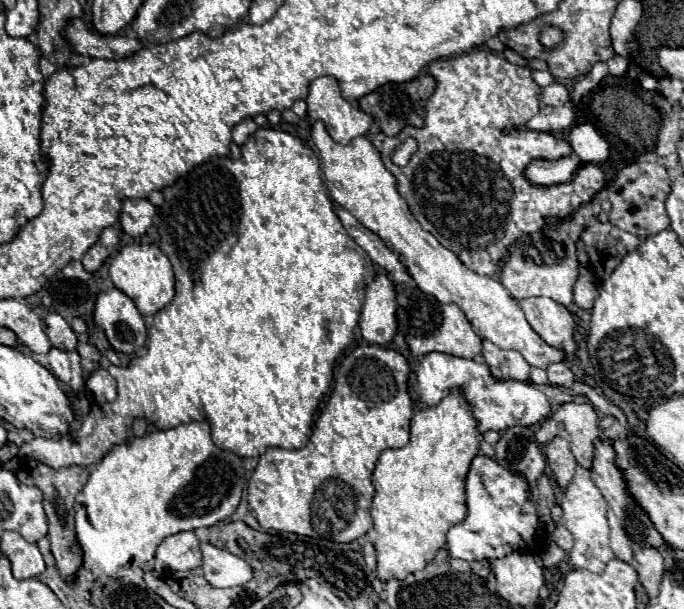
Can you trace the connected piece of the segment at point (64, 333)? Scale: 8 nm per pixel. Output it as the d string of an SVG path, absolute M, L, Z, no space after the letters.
M50 312L44 318L44 326L46 326L46 334L52 342L54 348L62 348L62 350L76 350L76 334L72 332L72 328L68 326L68 322L58 314L58 312Z

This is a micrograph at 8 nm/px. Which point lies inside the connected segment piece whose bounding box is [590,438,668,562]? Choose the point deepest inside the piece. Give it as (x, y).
(631, 528)

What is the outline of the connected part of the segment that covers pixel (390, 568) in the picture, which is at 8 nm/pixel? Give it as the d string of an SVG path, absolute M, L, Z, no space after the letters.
M450 392L438 406L414 414L410 424L410 442L404 448L384 450L380 454L372 476L376 494L370 508L374 530L378 534L374 548L378 558L376 576L380 580L404 579L412 572L424 570L444 546L448 528L466 518L464 480L472 458L478 454L478 442L480 434L476 430L476 420L472 418L470 406L462 400L460 392Z

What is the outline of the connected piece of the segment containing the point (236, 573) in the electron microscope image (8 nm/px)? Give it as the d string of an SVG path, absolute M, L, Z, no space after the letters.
M202 544L204 578L214 588L242 586L252 578L252 568L244 558L238 558L212 544Z

